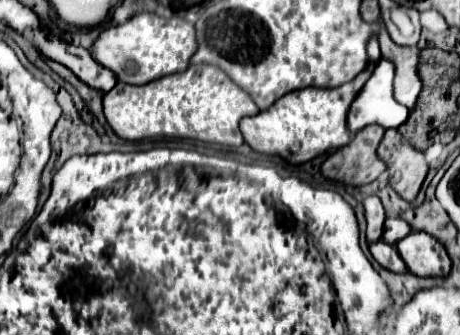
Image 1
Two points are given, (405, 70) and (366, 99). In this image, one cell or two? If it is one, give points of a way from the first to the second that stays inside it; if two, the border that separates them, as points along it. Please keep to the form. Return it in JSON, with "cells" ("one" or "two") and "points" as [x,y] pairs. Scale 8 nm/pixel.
{"cells":"two","points":[[381,58],[390,60],[394,64],[394,97],[396,98],[396,101],[400,103],[400,105],[403,105],[404,107],[407,107],[410,110]]}

